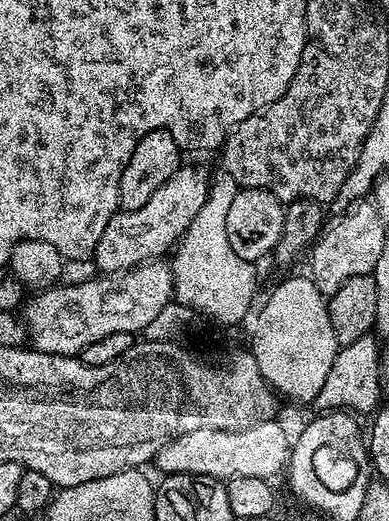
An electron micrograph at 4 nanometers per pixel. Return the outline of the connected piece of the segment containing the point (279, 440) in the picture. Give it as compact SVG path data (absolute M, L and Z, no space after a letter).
M281 420L261 421L240 431L197 429L175 441L169 441L152 462L159 474L187 473L214 477L223 483L232 479L264 479L270 481L287 468L290 459L291 438L286 438Z

